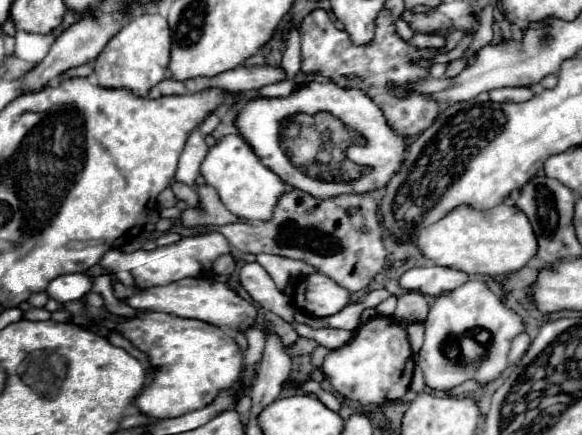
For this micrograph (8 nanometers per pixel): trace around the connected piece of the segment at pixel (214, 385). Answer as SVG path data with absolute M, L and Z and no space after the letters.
M140 313L138 319L118 325L118 331L144 351L156 369L152 383L136 399L138 409L152 419L170 419L202 409L240 379L242 349L228 329L168 313Z

